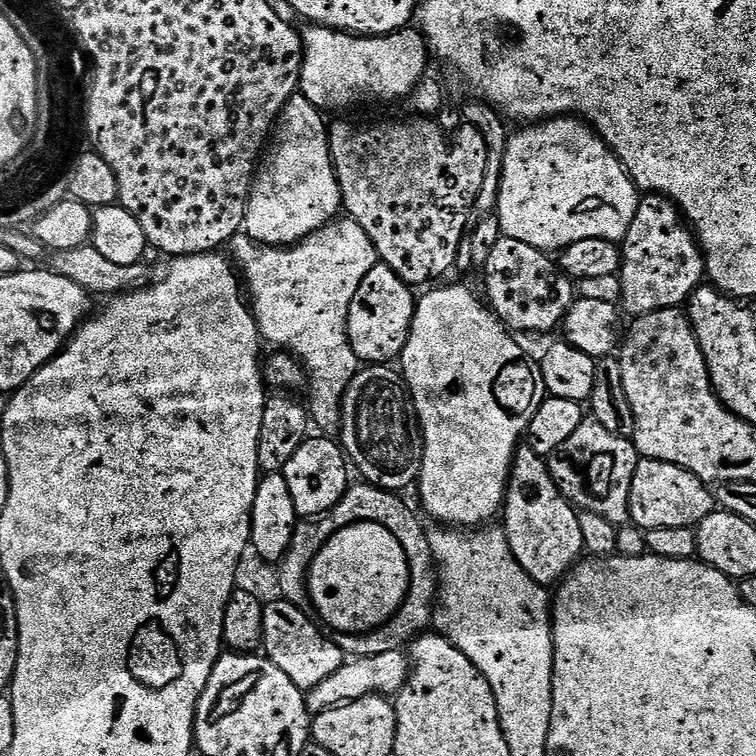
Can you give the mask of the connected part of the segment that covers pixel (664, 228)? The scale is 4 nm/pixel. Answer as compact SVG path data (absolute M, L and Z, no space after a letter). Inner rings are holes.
M645 195L638 206L634 222L630 222L630 230L622 241L618 281L620 280L620 296L624 299L623 311L632 312L631 315L637 317L650 314L654 310L680 308L701 287L705 276L704 253L700 251L699 243L680 209L666 196Z

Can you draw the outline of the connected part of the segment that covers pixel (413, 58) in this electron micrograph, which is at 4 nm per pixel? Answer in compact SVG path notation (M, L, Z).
M321 24L305 28L308 29L303 29L302 32L304 65L300 71L299 91L315 108L329 110L328 108L348 108L363 100L400 100L403 96L405 99L411 97L429 71L430 48L415 27L409 26L385 36L356 36L352 32L340 32L337 28L323 28Z

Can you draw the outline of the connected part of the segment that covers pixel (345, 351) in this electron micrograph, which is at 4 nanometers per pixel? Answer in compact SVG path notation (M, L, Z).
M337 218L299 244L257 244L248 235L238 234L230 241L231 248L261 337L267 343L269 340L273 349L297 357L310 377L311 423L317 424L321 433L339 433L344 395L362 366L350 346L348 315L362 278L378 262L370 234L356 220Z

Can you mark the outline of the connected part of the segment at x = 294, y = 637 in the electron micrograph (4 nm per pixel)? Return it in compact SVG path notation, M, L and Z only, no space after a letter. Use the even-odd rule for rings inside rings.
M283 598L275 599L269 599L264 605L263 655L267 656L270 662L274 662L274 666L278 666L278 670L282 670L282 674L286 674L290 682L294 682L294 686L302 690L318 686L320 682L330 678L334 670L346 663L346 655L344 656L343 650L331 640L331 635L328 637L320 633L321 625L311 615L308 617L304 608L294 606Z

